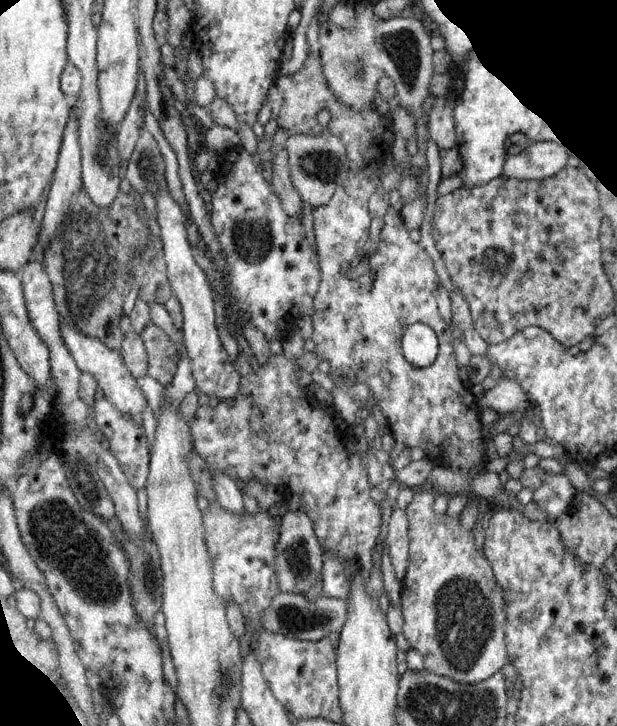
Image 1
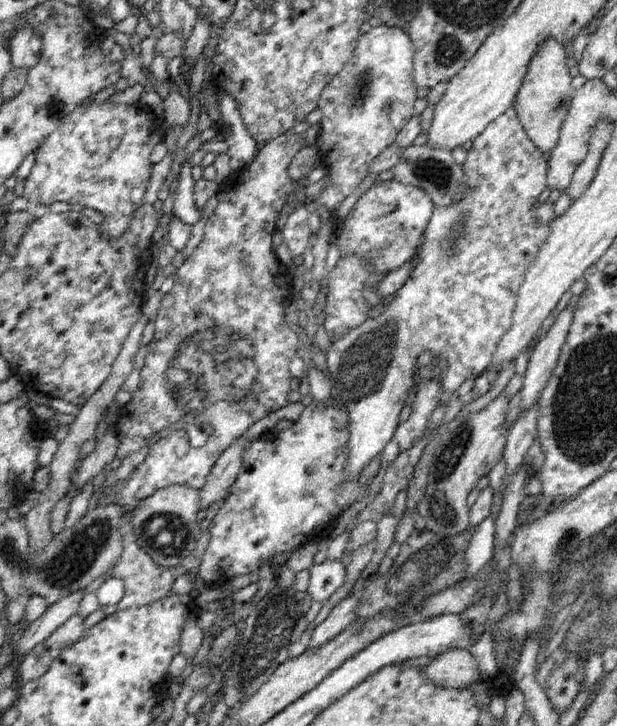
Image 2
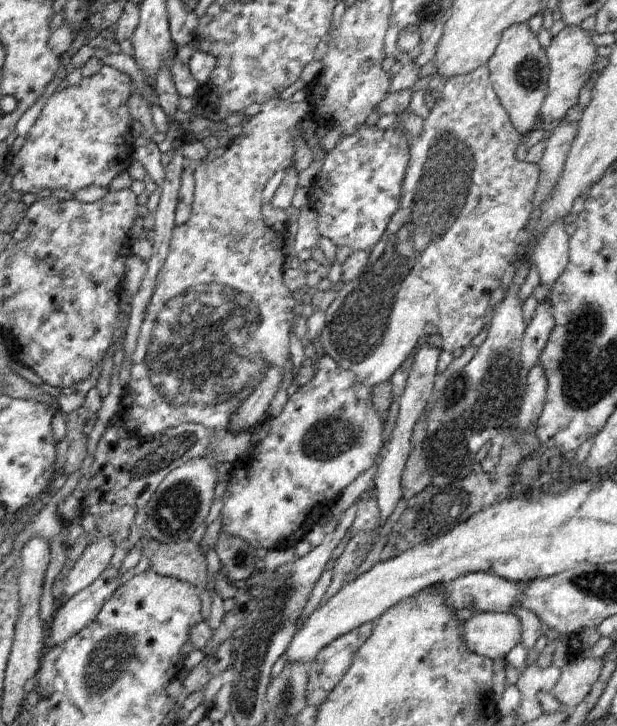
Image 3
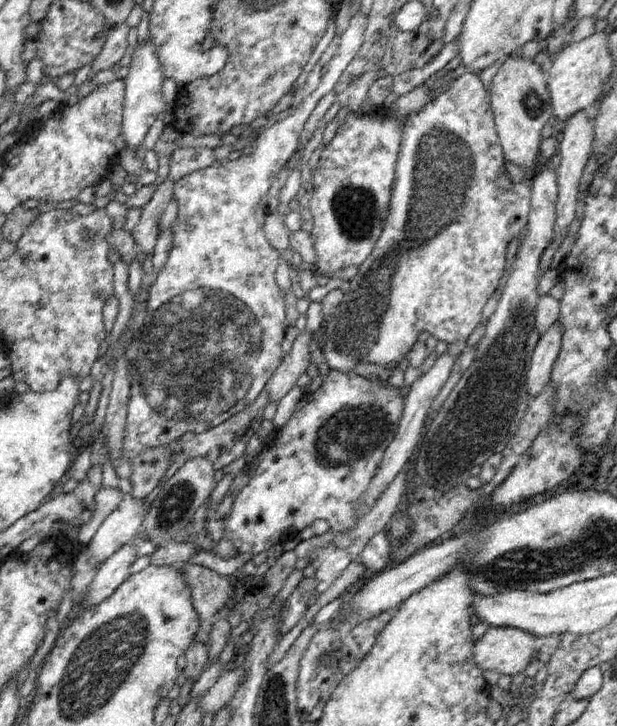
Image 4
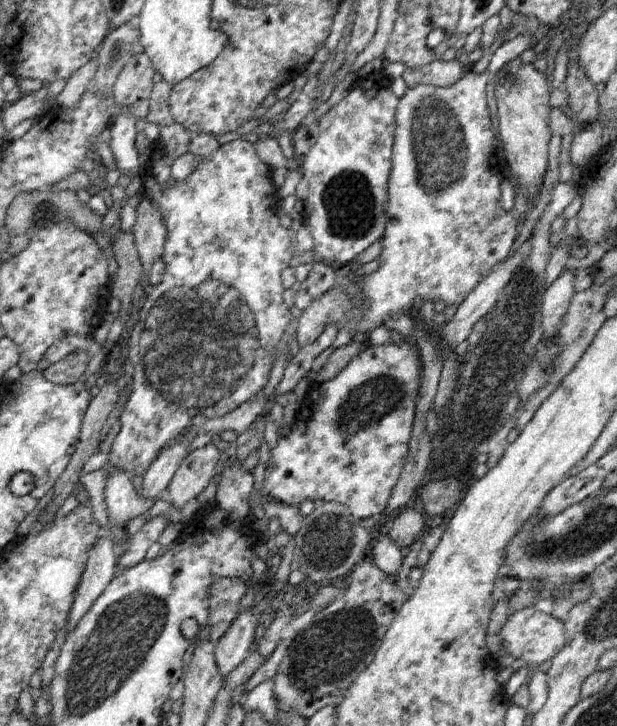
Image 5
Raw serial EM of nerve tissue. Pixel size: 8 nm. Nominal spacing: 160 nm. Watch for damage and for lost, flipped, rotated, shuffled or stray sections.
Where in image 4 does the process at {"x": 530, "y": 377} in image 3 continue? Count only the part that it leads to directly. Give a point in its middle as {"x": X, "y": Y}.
{"x": 540, "y": 373}

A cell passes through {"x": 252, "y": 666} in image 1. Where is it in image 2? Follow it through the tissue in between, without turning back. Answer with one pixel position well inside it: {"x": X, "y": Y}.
{"x": 592, "y": 103}

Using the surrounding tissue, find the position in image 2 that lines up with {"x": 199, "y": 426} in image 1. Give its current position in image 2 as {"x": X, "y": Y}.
{"x": 417, "y": 409}

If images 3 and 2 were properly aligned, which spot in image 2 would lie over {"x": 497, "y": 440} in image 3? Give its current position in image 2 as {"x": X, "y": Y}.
{"x": 495, "y": 482}

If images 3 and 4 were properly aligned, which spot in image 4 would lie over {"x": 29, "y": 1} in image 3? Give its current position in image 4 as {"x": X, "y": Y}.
{"x": 30, "y": 9}

